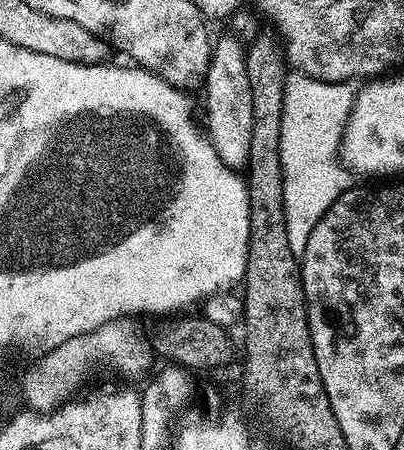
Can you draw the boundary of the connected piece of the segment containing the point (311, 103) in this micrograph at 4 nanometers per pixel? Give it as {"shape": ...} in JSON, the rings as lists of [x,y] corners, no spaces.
{"shape":[[[307,77],[289,78],[284,90],[280,156],[284,166],[284,217],[288,222],[288,241],[293,256],[303,256],[306,241],[314,230],[314,225],[318,225],[326,209],[330,209],[330,205],[334,205],[334,201],[338,201],[338,197],[354,185],[353,172],[341,162],[340,143],[344,140],[344,130],[352,107],[356,104],[357,92],[357,88],[351,82],[327,83],[321,79]]]}

